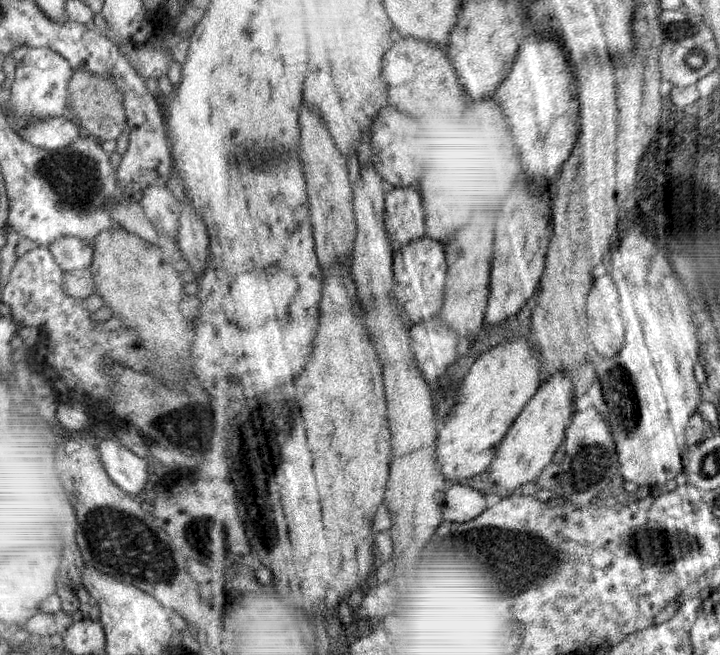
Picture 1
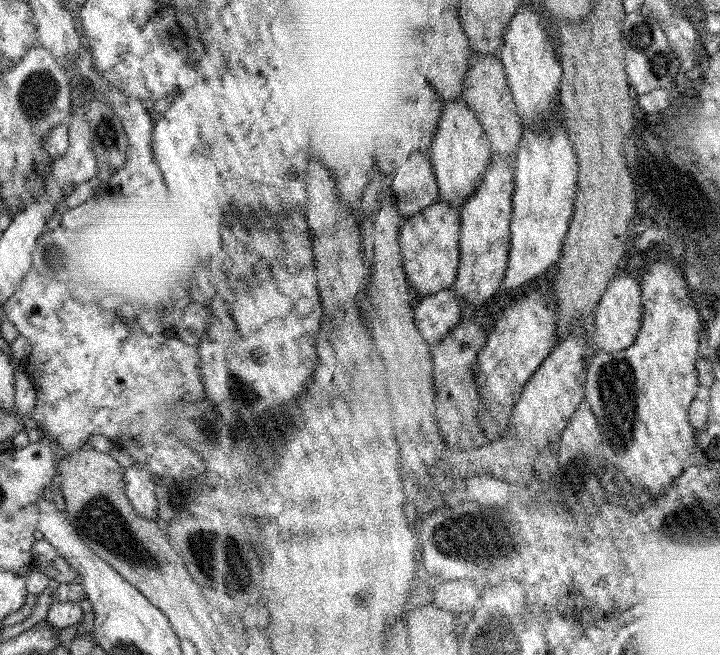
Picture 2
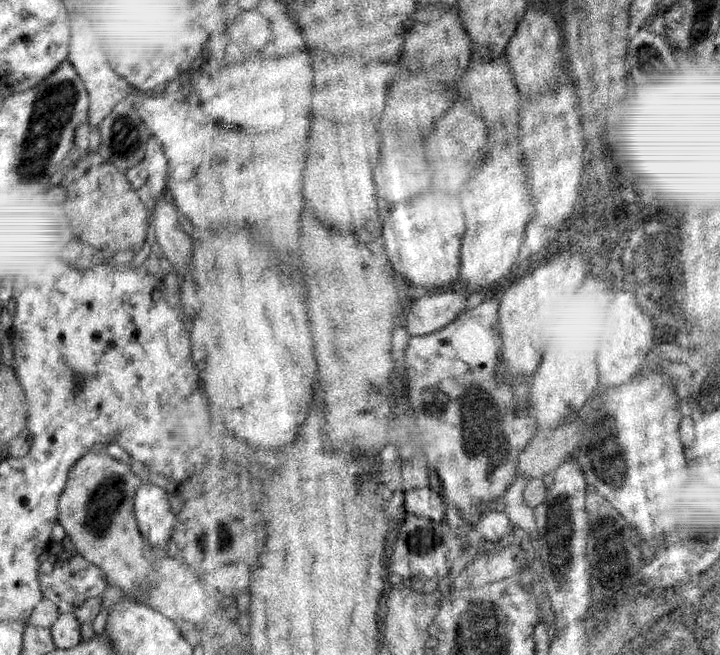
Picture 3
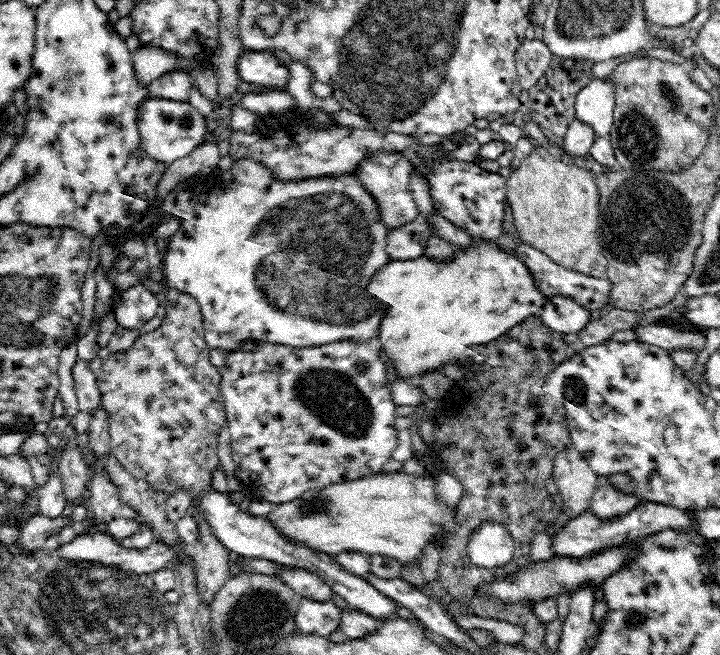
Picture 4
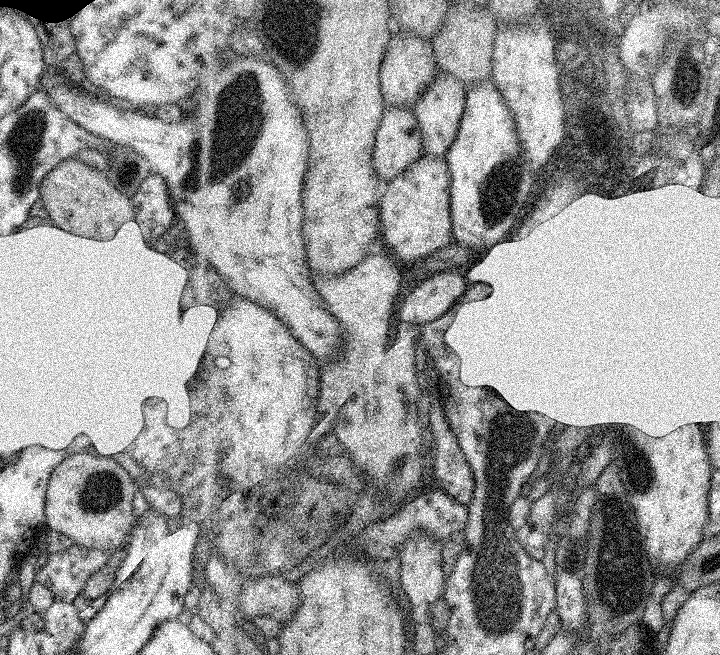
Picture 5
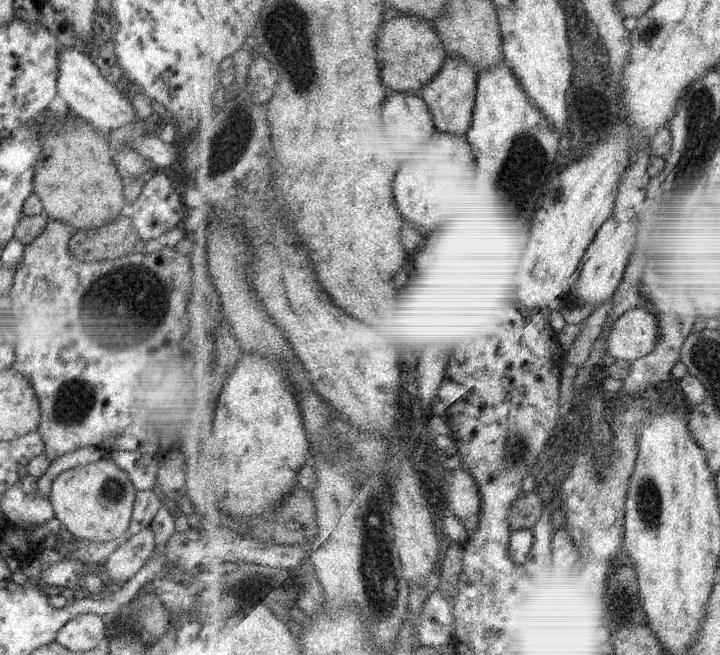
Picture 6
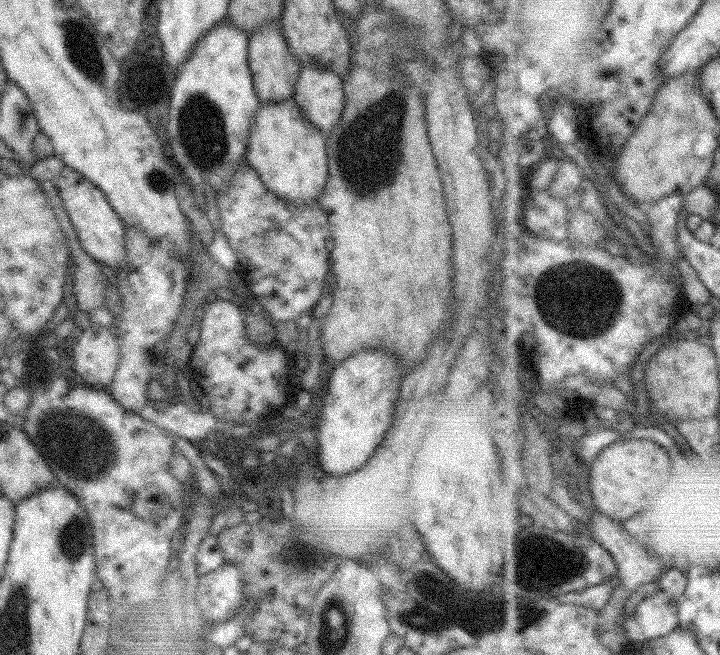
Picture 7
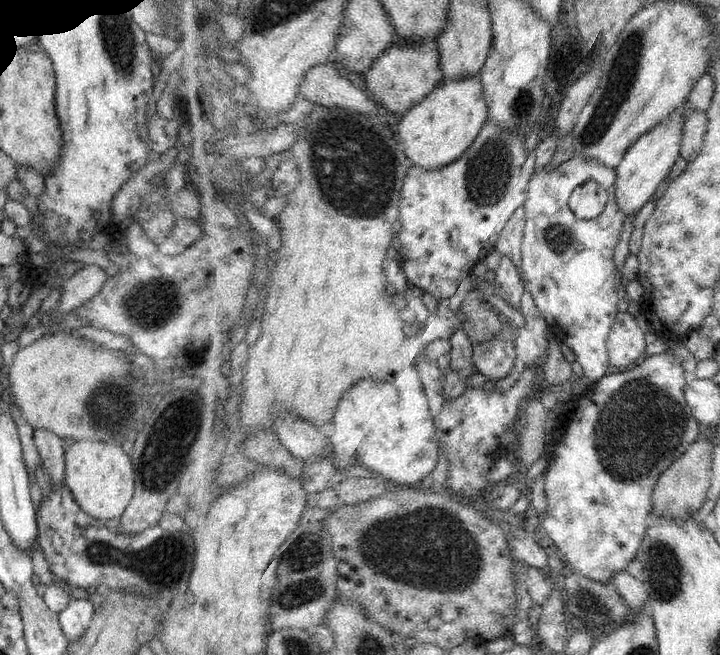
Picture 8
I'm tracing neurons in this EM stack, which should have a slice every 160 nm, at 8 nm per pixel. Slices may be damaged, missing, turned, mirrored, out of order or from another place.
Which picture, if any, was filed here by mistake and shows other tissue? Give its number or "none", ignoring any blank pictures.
4

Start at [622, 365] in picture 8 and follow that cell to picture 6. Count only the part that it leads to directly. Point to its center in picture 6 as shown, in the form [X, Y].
[634, 336]

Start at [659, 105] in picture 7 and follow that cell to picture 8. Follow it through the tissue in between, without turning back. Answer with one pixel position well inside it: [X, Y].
[24, 116]

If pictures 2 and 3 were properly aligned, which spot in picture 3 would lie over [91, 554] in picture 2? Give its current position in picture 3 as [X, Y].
[94, 571]

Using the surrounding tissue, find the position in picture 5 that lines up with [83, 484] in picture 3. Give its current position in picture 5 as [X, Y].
[70, 483]

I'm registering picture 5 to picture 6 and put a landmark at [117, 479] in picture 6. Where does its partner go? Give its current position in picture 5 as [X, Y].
[110, 472]

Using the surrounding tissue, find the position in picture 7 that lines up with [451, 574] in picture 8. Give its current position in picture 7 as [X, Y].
[261, 574]

